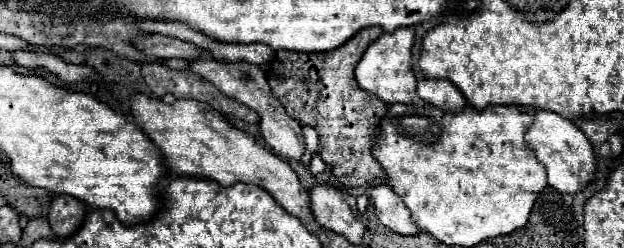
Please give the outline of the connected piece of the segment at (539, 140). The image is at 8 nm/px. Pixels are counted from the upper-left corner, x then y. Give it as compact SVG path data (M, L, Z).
M525 108L533 116L533 124L525 132L527 146L535 152L535 158L545 166L549 176L549 186L553 186L559 192L579 192L583 190L591 180L595 172L595 158L591 144L587 136L577 128L575 122L547 110L537 108Z

